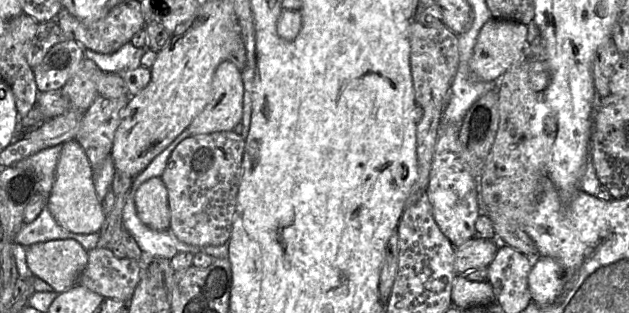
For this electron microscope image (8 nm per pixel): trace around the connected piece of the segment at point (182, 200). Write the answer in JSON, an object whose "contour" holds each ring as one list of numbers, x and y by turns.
{"contour":[[231,131,193,135,182,140,168,158,162,180,168,189,170,230,182,242,220,246,232,233,245,150,245,139]]}

